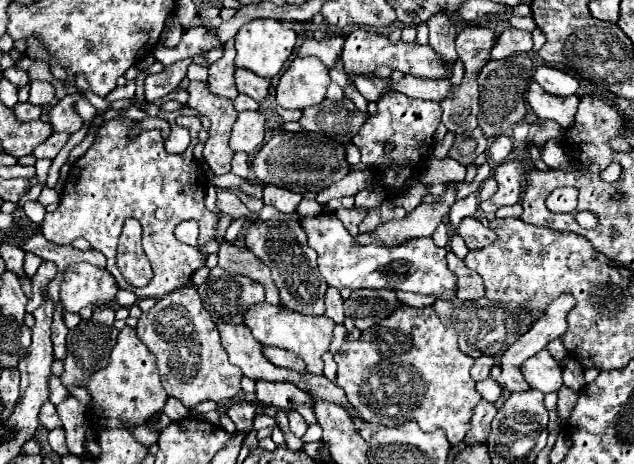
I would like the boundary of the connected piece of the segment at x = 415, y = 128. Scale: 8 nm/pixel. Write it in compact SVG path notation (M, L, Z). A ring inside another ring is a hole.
M391 92L389 96L385 96L377 102L377 114L369 116L365 120L365 124L361 126L357 136L353 136L351 142L361 150L361 162L369 164L371 170L377 174L377 182L383 186L387 200L383 202L383 206L369 210L367 218L359 224L359 232L375 232L375 228L379 224L389 222L389 220L399 220L405 216L405 212L401 208L391 206L391 200L395 198L393 192L399 192L399 188L403 186L403 182L409 176L419 174L425 158L413 158L413 156L419 156L433 146L433 134L439 124L441 124L441 106L437 102L409 98L399 92ZM387 142L391 142L395 146L391 154L383 152Z

